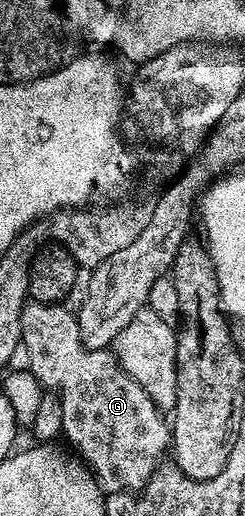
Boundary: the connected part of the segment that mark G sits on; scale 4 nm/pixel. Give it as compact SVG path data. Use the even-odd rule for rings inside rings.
M28 301L21 312L21 332L23 333L22 341L29 348L29 371L33 377L38 380L44 391L50 392L54 397L59 398L61 406L61 424L63 425L62 437L67 437L66 445L86 464L92 476L95 478L99 489L104 495L122 494L124 492L138 492L143 489L146 482L153 476L153 472L164 461L163 453L168 453L171 446L171 427L168 419L163 419L164 411L156 406L143 389L123 371L119 365L119 359L115 357L110 349L104 350L87 350L81 342L80 333L78 332L78 320L72 311L67 310L63 304L48 304L46 302Z

